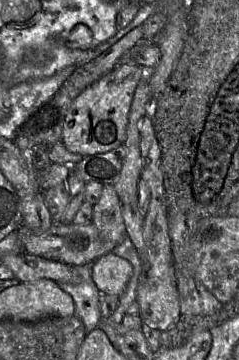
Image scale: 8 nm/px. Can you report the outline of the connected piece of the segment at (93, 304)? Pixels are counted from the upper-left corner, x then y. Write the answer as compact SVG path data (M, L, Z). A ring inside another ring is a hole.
M92 263L74 267L79 282L76 284L59 283L60 288L69 294L74 302L74 315L84 324L86 335L97 328L101 321L100 295L92 278Z

